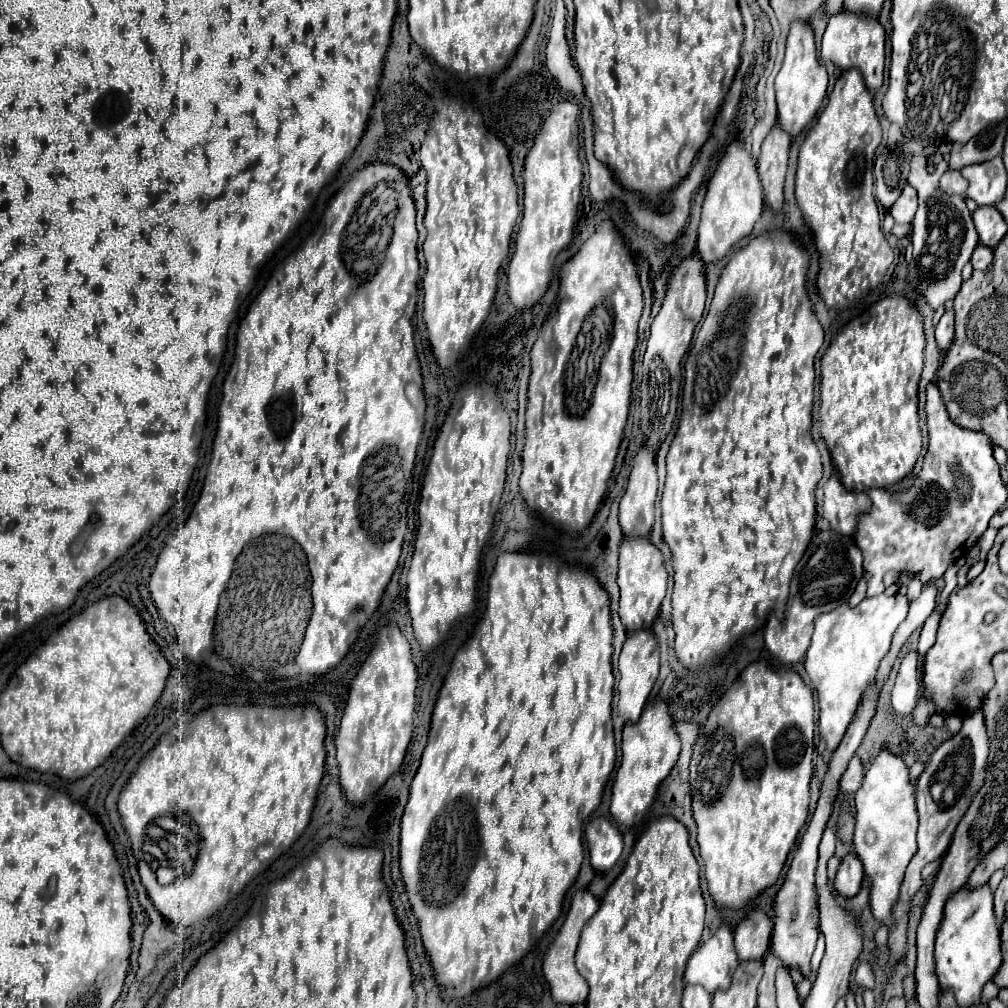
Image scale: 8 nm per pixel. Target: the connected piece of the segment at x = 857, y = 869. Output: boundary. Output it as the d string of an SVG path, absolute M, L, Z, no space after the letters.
M849 854L841 860L841 866L837 870L835 878L835 888L841 896L853 898L861 890L861 880L863 880L863 866L855 854Z

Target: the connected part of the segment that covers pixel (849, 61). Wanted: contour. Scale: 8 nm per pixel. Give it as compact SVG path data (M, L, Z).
M841 10L831 16L821 40L821 58L833 62L841 70L857 68L861 70L869 92L875 92L883 84L883 66L885 66L885 28L877 18L865 14L855 14Z

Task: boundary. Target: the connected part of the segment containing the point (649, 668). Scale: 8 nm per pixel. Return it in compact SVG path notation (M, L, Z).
M637 630L631 632L623 644L621 656L619 656L619 672L621 672L621 680L619 680L619 712L625 720L629 722L637 722L641 716L641 710L647 702L647 696L657 680L659 674L659 650L657 648L657 638L651 630Z

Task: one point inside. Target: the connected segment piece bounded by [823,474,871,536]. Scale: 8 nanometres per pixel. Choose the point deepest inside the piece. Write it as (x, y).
(842, 506)

